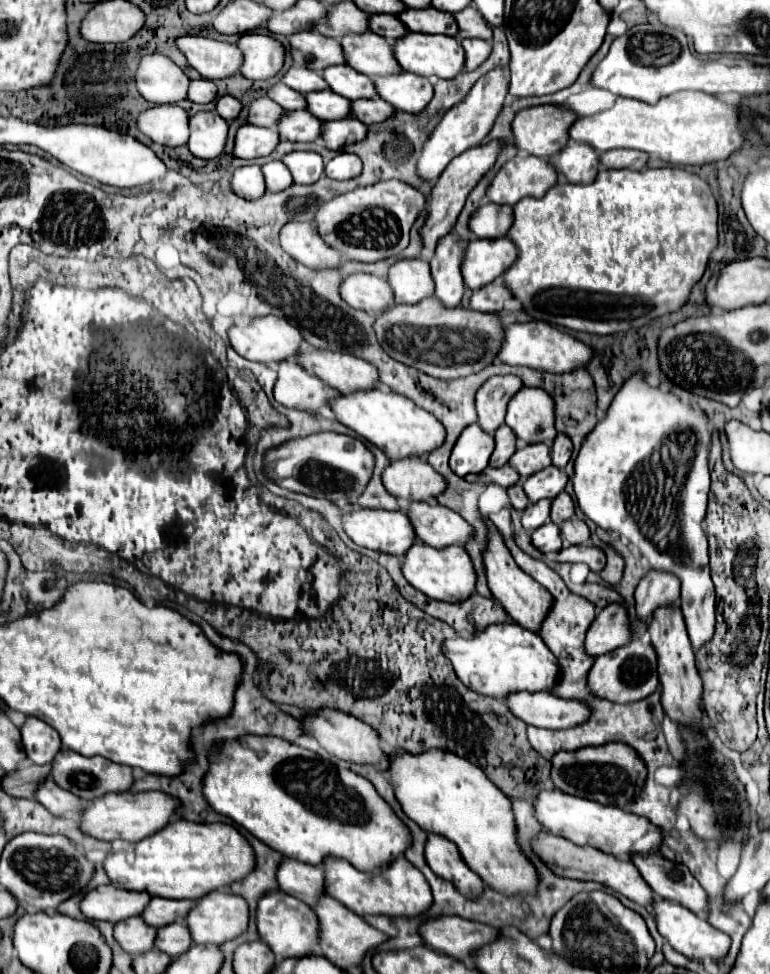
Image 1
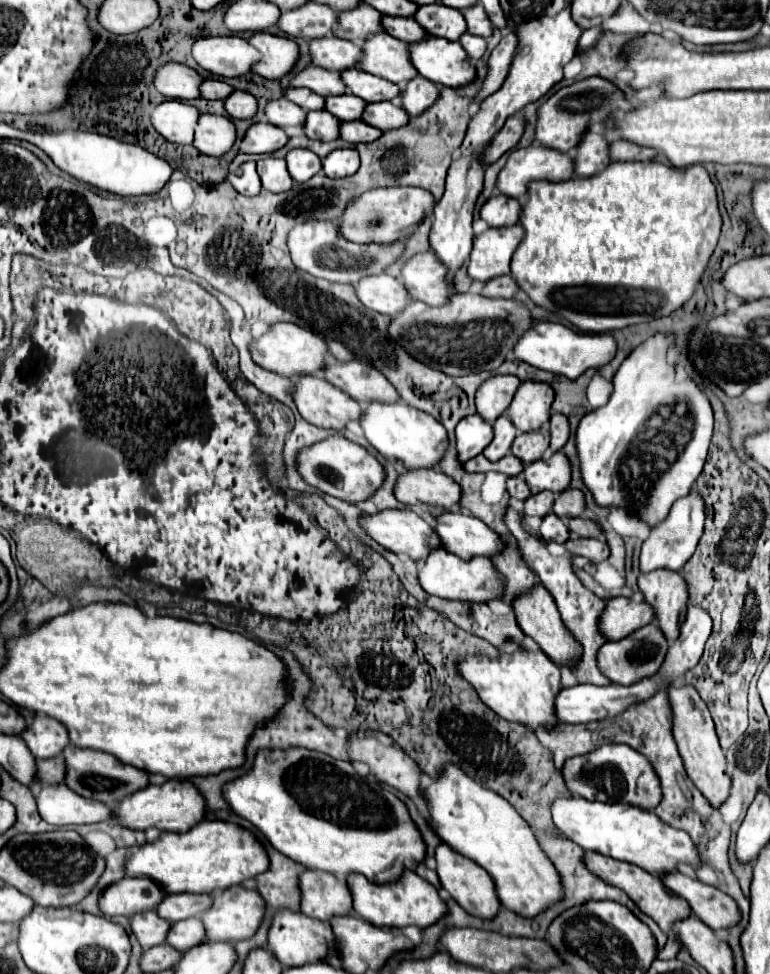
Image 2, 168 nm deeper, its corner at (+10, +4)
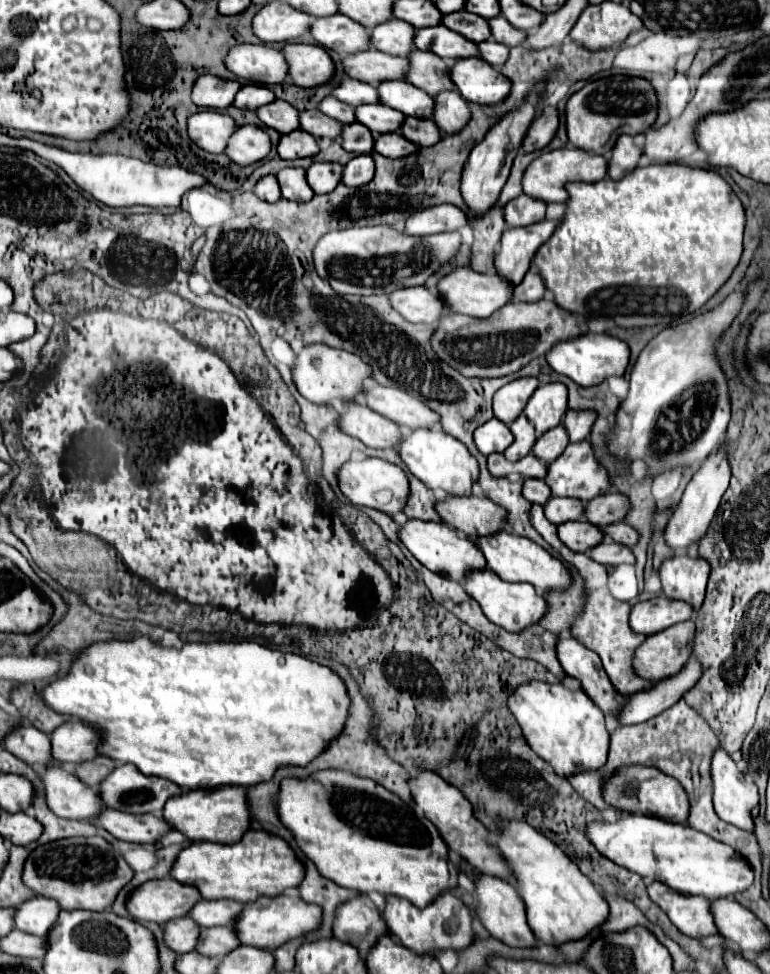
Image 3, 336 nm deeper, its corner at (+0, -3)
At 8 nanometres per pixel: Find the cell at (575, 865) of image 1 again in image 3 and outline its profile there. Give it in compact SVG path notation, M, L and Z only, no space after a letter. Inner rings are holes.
M654 881L646 887L648 897L668 915L668 919L688 937L706 937L718 933L712 913L710 901L706 897L684 895L668 885Z

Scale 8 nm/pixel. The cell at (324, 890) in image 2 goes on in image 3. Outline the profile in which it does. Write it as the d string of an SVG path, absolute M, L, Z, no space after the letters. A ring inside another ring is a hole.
M358 893L336 907L332 925L334 937L352 943L362 957L384 931L388 931L388 927L368 895Z

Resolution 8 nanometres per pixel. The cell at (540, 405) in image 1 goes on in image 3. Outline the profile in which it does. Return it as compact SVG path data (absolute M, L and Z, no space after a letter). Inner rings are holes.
M562 383L540 385L524 407L524 415L536 429L536 435L544 435L546 431L558 427L568 409L568 391Z

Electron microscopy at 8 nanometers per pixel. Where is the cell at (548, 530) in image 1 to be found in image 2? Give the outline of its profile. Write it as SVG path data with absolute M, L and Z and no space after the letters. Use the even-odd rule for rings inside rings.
M552 512L548 516L544 516L542 526L540 526L540 536L546 542L558 542L562 544L564 540L570 538L570 530L566 526L566 522L562 522L558 516L554 516Z

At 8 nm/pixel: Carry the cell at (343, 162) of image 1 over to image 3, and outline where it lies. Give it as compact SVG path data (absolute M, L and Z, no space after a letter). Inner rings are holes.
M358 155L344 165L342 183L348 187L360 187L374 177L374 161L370 155Z

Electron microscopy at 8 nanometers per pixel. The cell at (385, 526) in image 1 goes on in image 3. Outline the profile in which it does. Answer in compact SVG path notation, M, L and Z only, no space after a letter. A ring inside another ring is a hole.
M410 519L404 527L400 527L398 531L398 539L400 543L404 543L404 547L430 571L444 575L448 579L454 581L464 581L464 571L468 567L474 569L484 569L484 557L478 551L478 547L470 541L470 537L458 535L454 529L450 529L446 523L434 523L434 521L418 521L418 519Z

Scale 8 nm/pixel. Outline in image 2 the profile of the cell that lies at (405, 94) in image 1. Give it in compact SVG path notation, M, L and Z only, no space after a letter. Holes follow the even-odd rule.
M418 74L414 80L408 82L408 86L402 90L400 98L402 98L402 108L410 116L420 116L420 112L424 112L436 104L436 100L440 98L440 90L428 78Z

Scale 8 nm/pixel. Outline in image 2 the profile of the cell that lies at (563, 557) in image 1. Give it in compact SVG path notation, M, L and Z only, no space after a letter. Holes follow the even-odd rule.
M570 538L564 544L564 548L576 556L590 558L594 564L600 564L602 560L606 560L610 556L608 544L598 538Z

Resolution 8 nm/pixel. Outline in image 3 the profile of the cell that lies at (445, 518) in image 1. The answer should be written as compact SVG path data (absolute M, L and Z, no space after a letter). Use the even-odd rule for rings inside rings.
M498 531L494 535L484 535L476 539L476 547L482 551L486 559L486 569L494 571L502 581L524 581L536 587L536 591L544 593L556 587L564 587L570 583L570 573L568 569L554 559L544 547L536 545L534 541L508 533L508 531Z

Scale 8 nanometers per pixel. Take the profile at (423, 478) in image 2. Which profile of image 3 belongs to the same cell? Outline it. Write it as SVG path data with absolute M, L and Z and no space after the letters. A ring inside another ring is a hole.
M448 495L444 501L436 501L434 509L442 521L468 537L496 533L502 529L502 523L506 519L502 507L494 505L488 497L476 495Z

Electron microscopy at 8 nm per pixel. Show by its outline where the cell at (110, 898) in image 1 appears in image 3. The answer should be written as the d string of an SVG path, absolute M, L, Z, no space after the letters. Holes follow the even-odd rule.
M170 877L146 881L128 897L128 913L136 921L164 925L170 919L184 917L200 899L194 887L182 885Z

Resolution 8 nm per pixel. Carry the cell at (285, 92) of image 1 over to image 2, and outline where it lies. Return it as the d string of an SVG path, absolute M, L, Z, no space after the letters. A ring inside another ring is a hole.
M290 88L286 92L286 98L304 108L306 112L310 110L324 110L324 96L308 90L308 88Z

